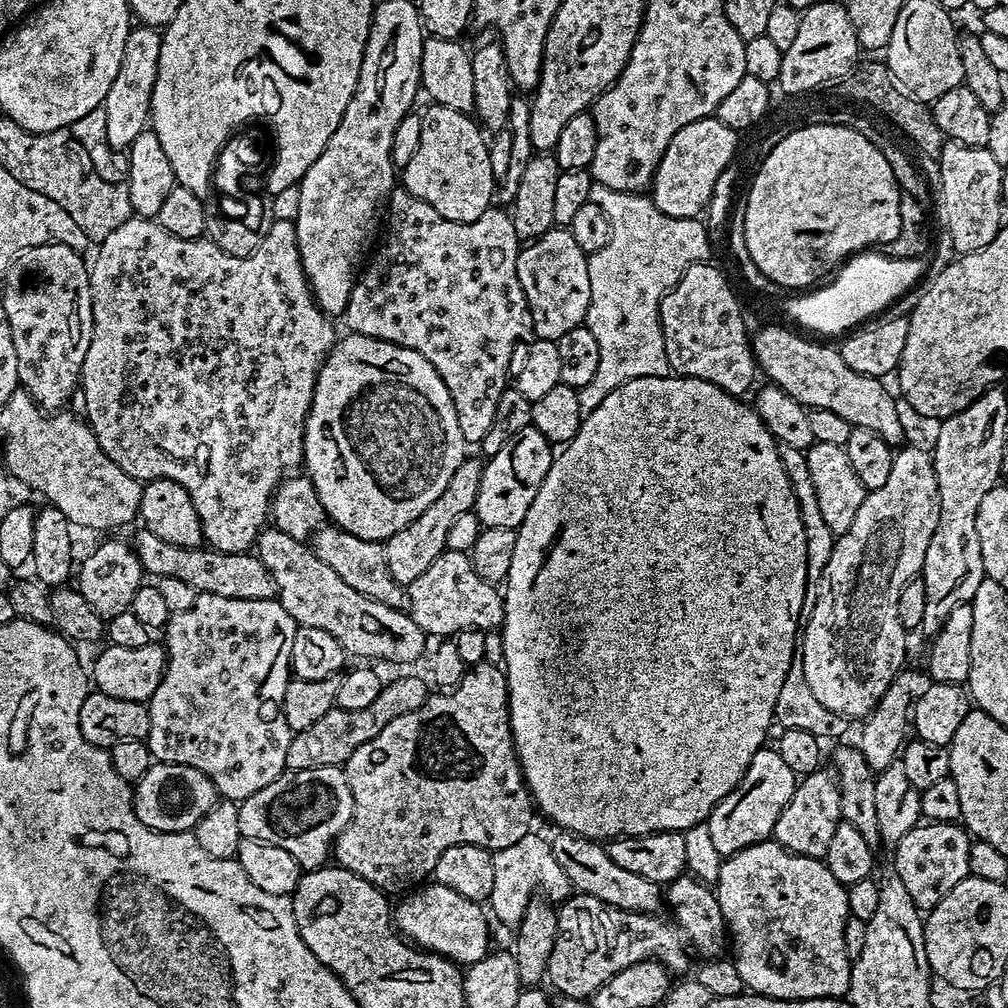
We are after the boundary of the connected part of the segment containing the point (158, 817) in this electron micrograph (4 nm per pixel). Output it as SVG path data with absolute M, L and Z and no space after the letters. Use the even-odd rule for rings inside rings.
M154 762L142 778L135 781L132 793L132 811L138 822L155 832L192 832L197 822L206 816L218 802L218 793L194 766Z

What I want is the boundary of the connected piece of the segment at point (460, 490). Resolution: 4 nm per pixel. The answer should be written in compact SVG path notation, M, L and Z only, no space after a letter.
M465 458L458 466L458 470L454 470L454 478L450 478L446 486L440 490L438 498L434 498L434 502L430 502L430 506L426 506L426 510L422 510L422 514L414 518L414 522L410 522L410 526L402 526L402 530L395 532L386 541L384 558L394 582L401 586L414 582L414 578L418 578L430 566L430 562L434 562L434 558L444 553L446 533L450 530L451 523L462 514L475 509L478 486L482 482L483 473L484 464L481 461Z

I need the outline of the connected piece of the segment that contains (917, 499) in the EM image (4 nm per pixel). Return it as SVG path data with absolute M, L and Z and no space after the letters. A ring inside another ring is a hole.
M901 447L892 457L892 469L890 475L886 477L886 483L871 489L865 495L862 506L858 506L858 514L854 514L854 522L850 522L850 530L846 530L846 534L836 537L836 545L830 554L830 562L826 562L819 580L815 581L816 597L813 600L811 597L810 607L806 612L806 623L802 628L802 639L798 644L798 662L804 667L804 677L806 686L810 686L810 694L814 694L814 698L818 698L818 702L822 702L822 706L826 706L826 710L845 718L851 718L851 716L863 718L870 715L878 706L882 694L886 694L890 682L905 667L904 659L908 656L909 633L902 626L902 622L898 622L898 594L901 592L902 586L906 586L906 582L917 579L921 575L926 558L926 546L930 546L930 536L934 534L934 528L939 520L938 482L935 481L935 470L929 449L927 447L925 449L903 448Z

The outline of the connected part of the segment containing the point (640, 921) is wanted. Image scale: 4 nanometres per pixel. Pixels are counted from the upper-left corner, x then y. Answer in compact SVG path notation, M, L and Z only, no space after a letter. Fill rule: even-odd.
M573 894L559 905L556 916L557 937L548 960L546 980L560 991L561 997L587 1001L614 974L644 960L658 958L672 974L688 968L688 952L679 930L660 920L659 915L627 912L598 898Z

